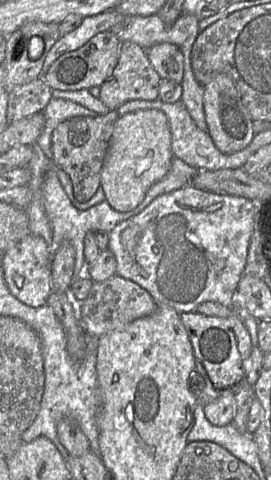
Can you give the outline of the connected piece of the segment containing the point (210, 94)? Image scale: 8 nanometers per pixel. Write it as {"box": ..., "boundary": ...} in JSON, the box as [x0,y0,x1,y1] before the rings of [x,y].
{"box":[203,74,255,154],"boundary":[[[217,74],[203,86],[203,106],[207,133],[219,151],[231,154],[245,149],[255,136],[253,120],[244,107],[230,76]]]}

